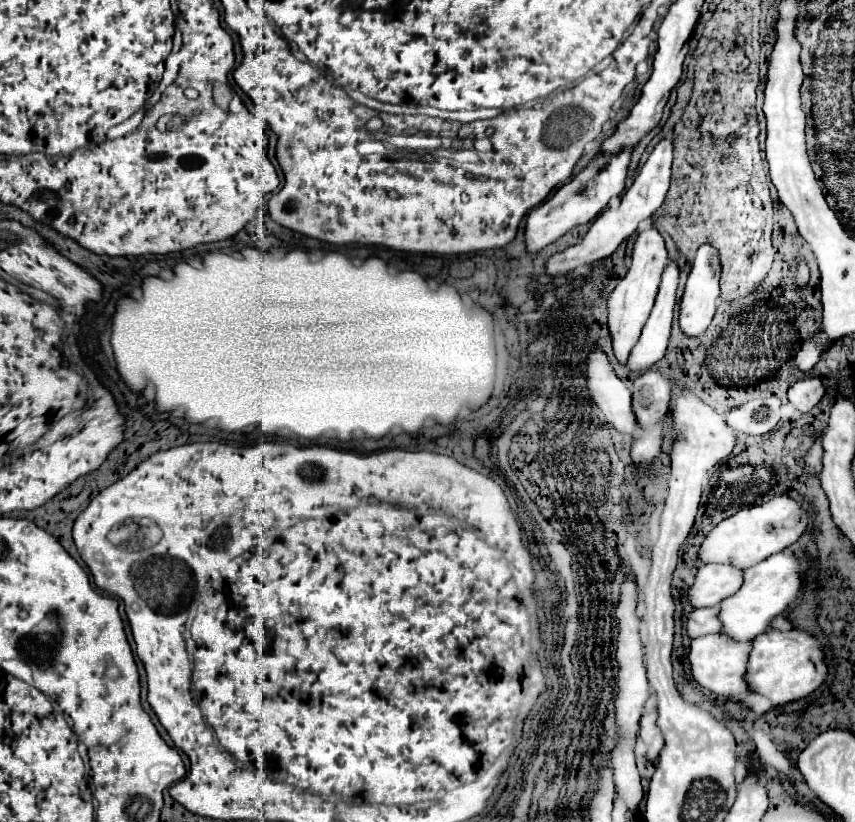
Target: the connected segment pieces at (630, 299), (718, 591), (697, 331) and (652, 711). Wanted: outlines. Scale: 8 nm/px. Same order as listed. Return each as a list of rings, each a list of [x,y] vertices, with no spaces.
[[[646,228],[638,234],[632,250],[632,266],[628,274],[620,280],[620,284],[614,288],[614,292],[608,298],[608,330],[612,340],[612,350],[618,360],[618,364],[626,364],[626,358],[630,354],[630,348],[640,336],[640,330],[650,316],[650,310],[654,306],[654,296],[660,284],[660,276],[668,264],[668,252],[664,248],[664,240],[656,228]]]
[[[706,564],[698,568],[694,584],[686,590],[692,608],[712,608],[742,586],[742,570],[722,564]]]
[[[700,246],[700,250],[696,252],[696,258],[694,258],[694,266],[692,266],[692,270],[688,274],[688,280],[686,280],[684,294],[680,298],[678,322],[680,322],[680,330],[688,338],[704,334],[708,324],[712,322],[712,316],[716,312],[716,304],[718,304],[718,294],[720,294],[718,292],[718,278],[720,278],[718,252],[712,246]]]
[[[650,698],[644,706],[644,712],[642,712],[642,718],[640,718],[640,734],[638,738],[648,746],[646,750],[646,758],[650,762],[654,762],[664,746],[664,740],[662,740],[662,734],[656,726],[656,704],[654,704],[654,698]]]

